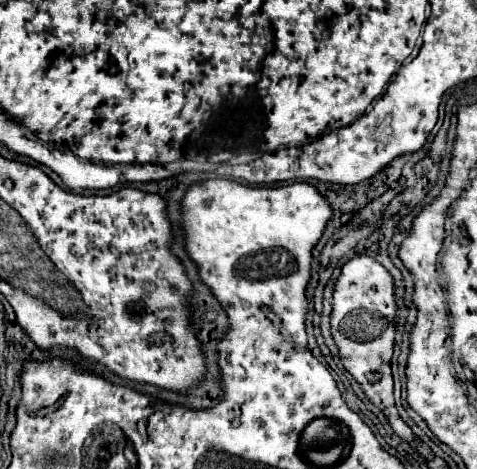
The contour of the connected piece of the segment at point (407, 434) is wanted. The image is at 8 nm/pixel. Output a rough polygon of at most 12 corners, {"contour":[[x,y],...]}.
{"contour":[[369,256],[335,280],[331,334],[393,432],[393,278]]}

